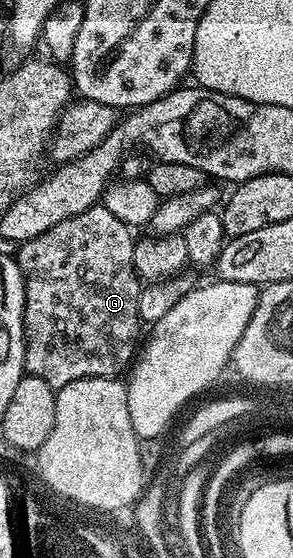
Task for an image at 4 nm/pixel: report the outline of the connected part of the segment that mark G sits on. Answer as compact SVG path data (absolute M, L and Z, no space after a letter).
M100 203L73 219L65 219L65 223L57 223L57 227L49 227L49 231L37 235L37 239L29 239L18 246L19 253L17 252L17 260L21 267L23 282L25 283L23 339L27 343L27 350L25 351L25 363L23 367L30 376L37 379L45 379L45 383L49 383L58 391L61 387L65 387L77 379L85 379L86 377L118 378L120 376L119 372L123 368L124 372L132 364L133 358L137 353L135 340L138 339L139 328L141 328L138 311L141 282L133 263L136 238L134 236L131 237L131 233L133 233L132 226L121 223L121 219L117 219L117 215L113 215L113 211L109 211Z

